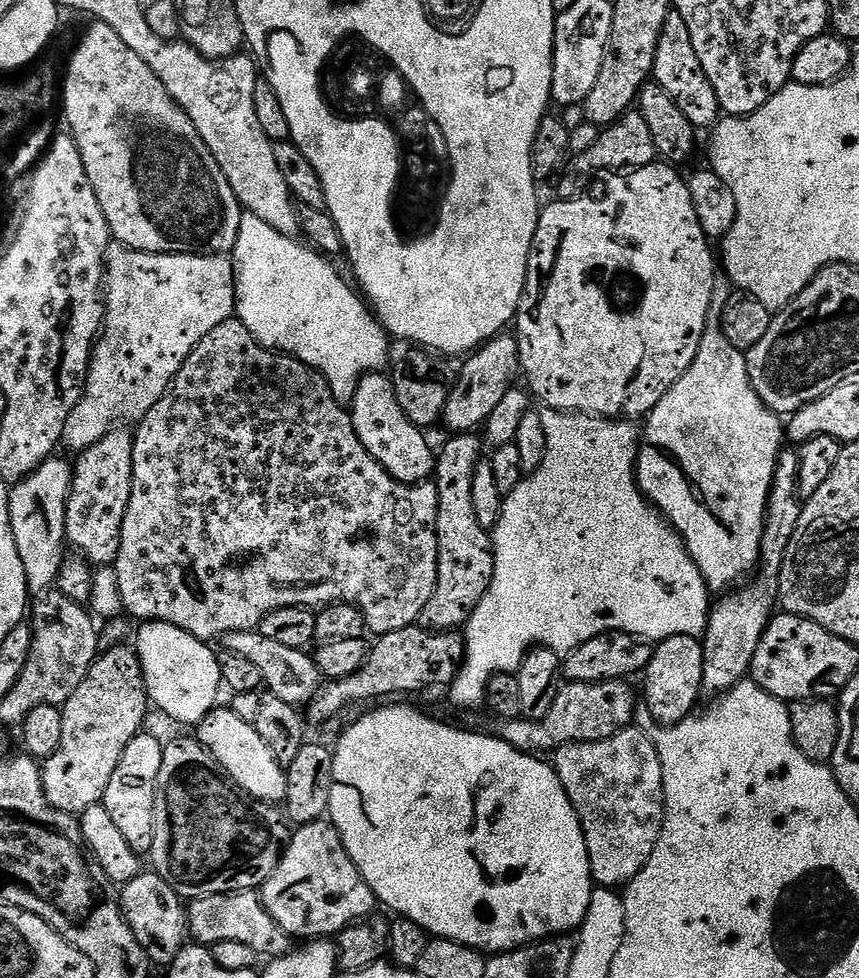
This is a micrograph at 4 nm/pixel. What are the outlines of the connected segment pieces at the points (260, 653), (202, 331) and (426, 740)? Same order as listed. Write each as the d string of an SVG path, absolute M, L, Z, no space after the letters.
M258 630L228 632L223 636L222 644L224 644L222 645L223 651L242 655L250 662L254 662L264 679L264 688L278 694L278 698L282 698L282 702L306 706L316 697L316 691L322 686L320 668L305 649L286 646L275 638L266 638L266 634L262 634Z
M117 247L109 255L106 261L106 303L104 305L104 326L100 330L96 343L92 345L92 361L88 363L88 380L84 383L84 393L78 402L78 406L74 406L74 410L70 414L70 418L66 418L66 430L64 431L63 447L69 448L72 454L85 452L90 446L94 446L94 442L98 442L102 438L106 438L106 434L110 434L112 429L123 425L124 420L133 420L139 422L143 420L146 413L149 412L159 402L169 388L172 387L172 380L178 374L178 370L182 370L182 366L186 362L186 358L190 358L190 354L198 346L198 342L202 342L202 338L206 338L206 334L210 334L210 330L214 330L214 326L222 326L222 322L233 319L236 311L236 283L234 282L234 270L232 269L232 261L224 254L173 254L171 252L135 252L133 248Z
M388 702L385 708L376 708L373 712L368 712L365 716L360 716L344 733L340 736L340 741L334 744L334 778L332 779L332 789L330 790L330 806L328 807L328 816L330 823L336 827L338 834L342 838L342 842L346 846L346 854L350 854L350 858L354 862L354 866L358 866L358 870L362 874L362 878L366 878L366 886L370 886L370 890L376 895L377 901L381 905L384 904L396 916L405 916L410 918L410 922L418 922L418 926L422 926L422 930L427 932L429 937L439 938L441 940L449 940L450 942L458 942L467 948L473 948L475 952L485 954L499 954L502 952L515 952L518 948L523 948L525 944L535 944L541 940L549 938L560 938L565 934L572 934L580 928L587 916L590 907L590 898L594 889L594 881L592 871L590 870L590 854L586 850L586 838L582 834L582 826L578 814L574 810L574 806L570 802L570 798L566 794L566 790L562 786L562 782L558 778L555 767L551 763L543 764L541 757L536 754L519 752L514 746L510 746L507 742L500 739L495 734L483 736L480 732L467 732L464 728L451 728L448 724L443 724L440 720L435 720L432 716L427 716L424 712L419 712L416 708L407 708L406 705L400 704L404 702Z

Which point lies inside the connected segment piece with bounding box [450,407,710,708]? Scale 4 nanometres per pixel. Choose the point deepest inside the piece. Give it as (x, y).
(578, 550)

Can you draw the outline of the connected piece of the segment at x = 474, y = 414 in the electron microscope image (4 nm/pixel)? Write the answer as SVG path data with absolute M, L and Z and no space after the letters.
M501 334L493 336L491 340L481 344L464 362L464 365L462 363L459 365L456 382L450 390L450 398L446 402L446 410L444 411L444 419L442 421L443 427L448 427L447 431L452 434L476 430L476 427L483 420L490 419L499 410L500 403L507 398L508 391L511 390L516 376L518 380L518 373L520 372L520 347L515 335Z

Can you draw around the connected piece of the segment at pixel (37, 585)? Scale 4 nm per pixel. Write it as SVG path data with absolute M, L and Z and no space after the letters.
M49 458L34 474L30 474L20 484L11 489L8 497L8 513L10 514L10 526L14 534L14 546L18 546L18 558L22 558L22 570L26 570L26 582L28 591L32 594L44 594L55 585L58 574L62 570L66 559L66 506L68 495L72 489L73 465L64 460Z

